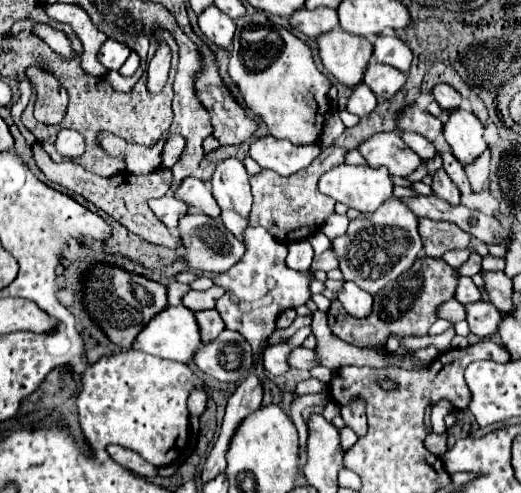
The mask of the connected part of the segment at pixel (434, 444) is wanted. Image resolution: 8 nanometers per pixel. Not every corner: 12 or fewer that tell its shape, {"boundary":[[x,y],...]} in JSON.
{"boundary":[[431,432],[424,445],[429,452],[442,457],[448,450],[447,433]]}

